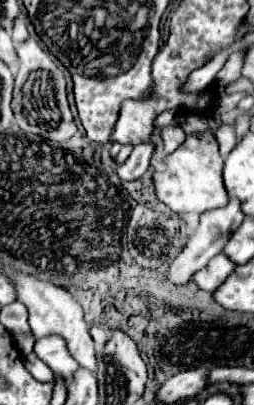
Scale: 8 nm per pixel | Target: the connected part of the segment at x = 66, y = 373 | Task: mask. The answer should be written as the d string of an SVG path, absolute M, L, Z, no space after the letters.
M48 335L48 337L36 339L34 353L38 355L38 359L42 359L54 371L54 375L62 375L62 377L66 377L66 381L70 381L72 373L78 369L78 363L66 351L66 343L62 343L62 339L58 339L58 335Z

